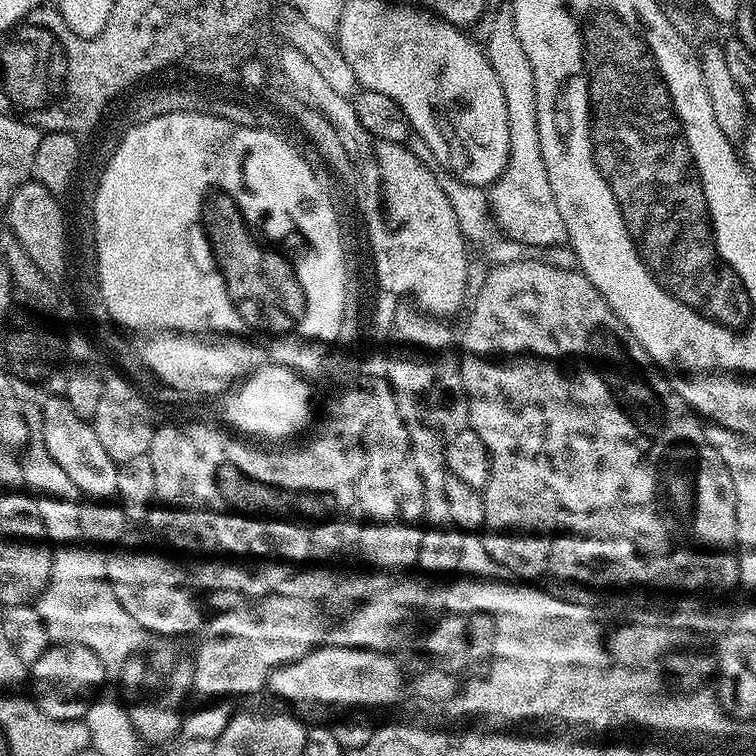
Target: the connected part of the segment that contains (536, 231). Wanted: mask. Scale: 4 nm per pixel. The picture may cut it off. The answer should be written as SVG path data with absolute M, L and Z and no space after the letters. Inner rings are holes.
M504 6L497 10L496 17L492 20L492 29L488 32L488 41L483 41L482 47L488 55L490 66L494 66L494 74L502 78L502 88L506 88L506 100L510 100L512 108L508 165L487 189L491 219L495 227L514 242L539 248L553 248L564 244L568 238L566 222L562 222L562 214L558 214L554 190L550 190L550 178L546 178L546 162L542 162L542 146L538 142L534 80L530 80L526 72L526 50L522 50L522 42L516 40L511 7ZM508 60L512 66L514 60L520 60L520 72L514 72L514 68L502 68L508 66Z

